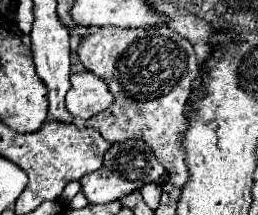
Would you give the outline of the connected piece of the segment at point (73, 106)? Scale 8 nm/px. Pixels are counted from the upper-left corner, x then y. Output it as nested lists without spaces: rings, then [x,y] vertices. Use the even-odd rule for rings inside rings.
[[[90,71],[70,75],[70,83],[72,87],[66,93],[66,109],[78,119],[90,119],[114,103],[108,85]]]

